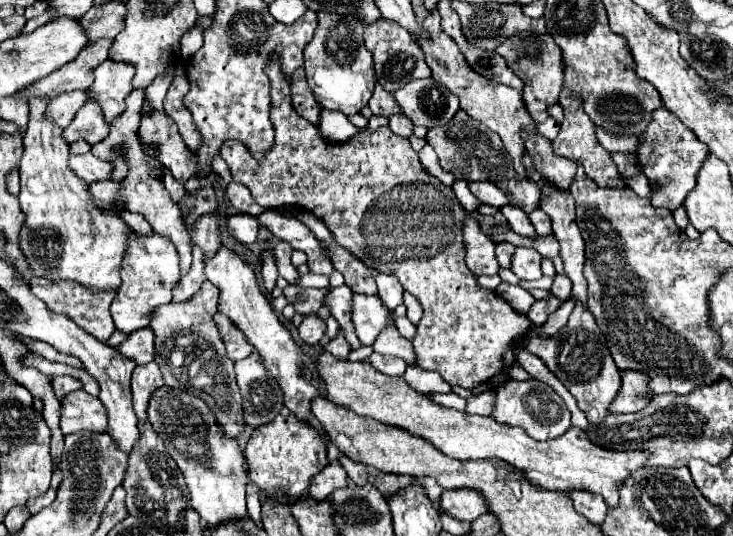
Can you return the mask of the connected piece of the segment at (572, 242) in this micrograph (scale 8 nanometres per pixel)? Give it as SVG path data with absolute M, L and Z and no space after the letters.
M525 156L523 158L523 164L527 166L529 170L529 176L541 186L543 190L543 206L541 210L551 218L551 224L553 224L553 236L557 238L559 242L559 254L561 254L561 260L563 260L563 268L565 268L565 274L571 278L573 282L573 290L571 290L571 298L581 302L583 308L587 308L587 280L583 276L583 262L585 262L585 244L583 244L583 238L579 234L579 228L575 224L575 200L571 194L567 192L559 192L557 188L551 188L549 184L543 184L543 178L531 170L531 158Z

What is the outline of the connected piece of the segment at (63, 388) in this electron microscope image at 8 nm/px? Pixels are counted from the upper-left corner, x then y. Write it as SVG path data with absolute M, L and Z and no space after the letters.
M57 376L57 378L51 378L51 384L53 384L53 390L55 390L55 396L59 400L63 400L63 396L67 396L69 392L75 392L81 388L81 382L79 380L73 380L71 376Z

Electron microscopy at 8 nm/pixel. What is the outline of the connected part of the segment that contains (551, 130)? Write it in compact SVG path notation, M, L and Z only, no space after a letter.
M547 118L543 124L537 124L537 132L547 138L547 140L553 140L559 132L559 124L553 120L553 118Z

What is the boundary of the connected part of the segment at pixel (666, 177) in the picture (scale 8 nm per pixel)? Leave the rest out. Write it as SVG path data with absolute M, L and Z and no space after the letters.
M659 108L651 114L651 122L643 134L639 134L641 146L637 150L637 160L641 164L641 170L645 176L649 176L651 184L657 184L659 188L651 192L651 204L661 206L667 210L675 210L683 204L687 192L695 188L695 178L697 172L707 158L709 150L695 140L695 134L681 124L677 116L671 116L671 112L665 108Z

